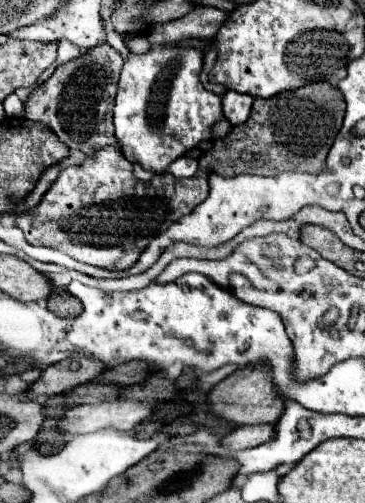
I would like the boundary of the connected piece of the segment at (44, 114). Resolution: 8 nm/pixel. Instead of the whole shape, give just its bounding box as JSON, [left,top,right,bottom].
[25,44,123,156]

